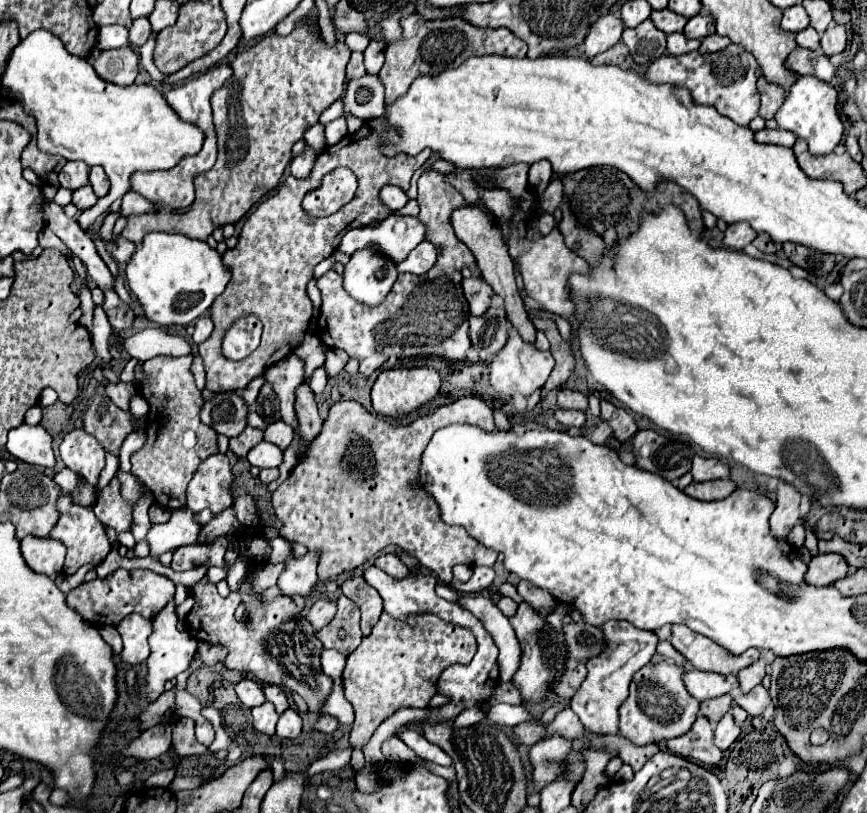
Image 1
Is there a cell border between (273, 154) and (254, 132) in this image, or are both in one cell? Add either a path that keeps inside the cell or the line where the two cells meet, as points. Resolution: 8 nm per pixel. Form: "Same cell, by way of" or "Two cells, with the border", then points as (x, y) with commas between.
Same cell, by way of (267, 152)

